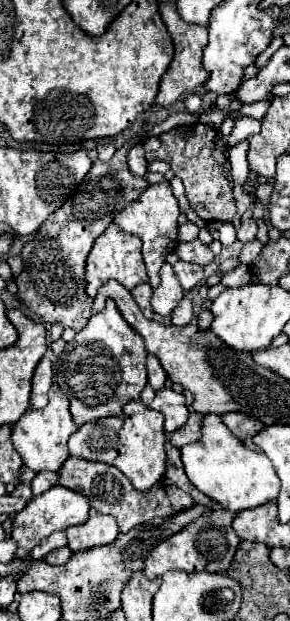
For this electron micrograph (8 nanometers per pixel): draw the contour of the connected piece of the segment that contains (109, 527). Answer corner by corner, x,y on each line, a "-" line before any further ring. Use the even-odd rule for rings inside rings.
91,509
91,517
87,523
79,527
71,527
65,533
69,539
69,549
77,553
77,551
87,551
115,541
119,535
119,527
113,517
101,515
99,511

